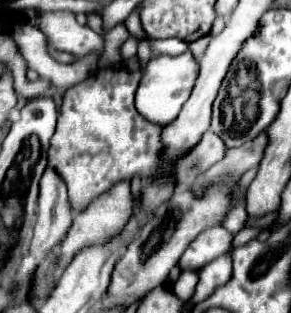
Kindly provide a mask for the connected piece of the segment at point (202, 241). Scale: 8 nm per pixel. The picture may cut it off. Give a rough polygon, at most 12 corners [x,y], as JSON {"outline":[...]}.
{"outline":[[208,229],[188,245],[178,265],[198,271],[228,253],[232,235]]}

